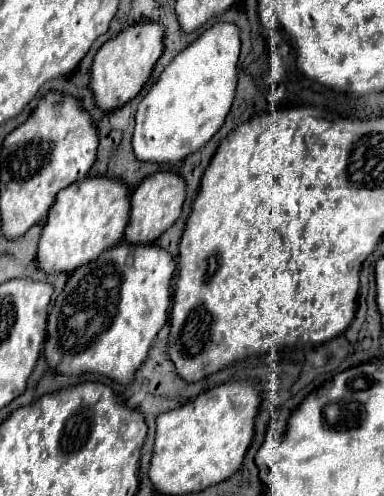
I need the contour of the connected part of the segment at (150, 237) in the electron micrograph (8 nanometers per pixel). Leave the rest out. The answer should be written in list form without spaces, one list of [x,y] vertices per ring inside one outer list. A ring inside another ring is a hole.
[[[159,171],[155,175],[145,177],[131,195],[131,215],[129,225],[125,229],[125,241],[135,245],[157,241],[181,215],[183,201],[185,201],[185,181],[181,175]]]

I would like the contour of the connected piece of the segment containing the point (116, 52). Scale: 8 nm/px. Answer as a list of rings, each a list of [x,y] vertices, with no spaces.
[[[153,21],[137,23],[121,31],[117,37],[109,39],[95,55],[91,65],[91,81],[89,89],[93,91],[95,105],[103,111],[115,111],[121,105],[135,99],[143,85],[147,83],[153,65],[163,53],[163,27]]]

